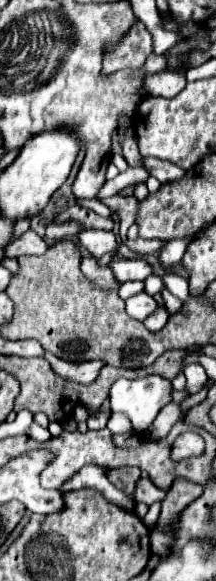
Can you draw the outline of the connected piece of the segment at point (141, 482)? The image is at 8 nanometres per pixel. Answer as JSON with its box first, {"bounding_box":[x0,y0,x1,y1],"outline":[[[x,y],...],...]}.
{"bounding_box":[134,477,166,505],"outline":[[[140,477],[138,479],[138,485],[134,489],[134,499],[136,501],[142,501],[146,505],[152,505],[154,501],[162,501],[164,495],[166,495],[166,491],[158,489],[148,477]]]}

